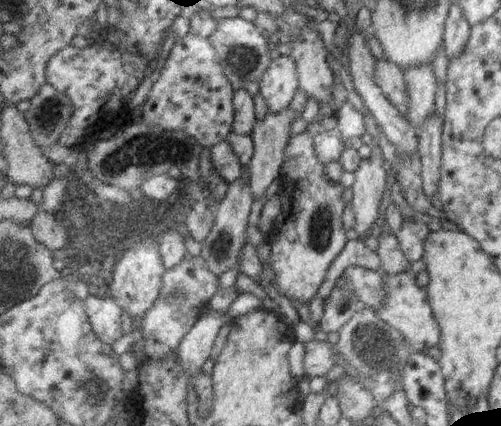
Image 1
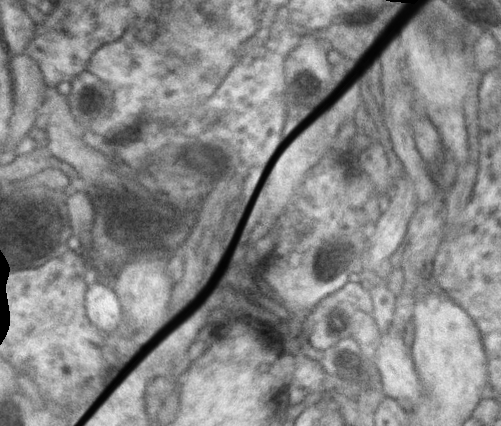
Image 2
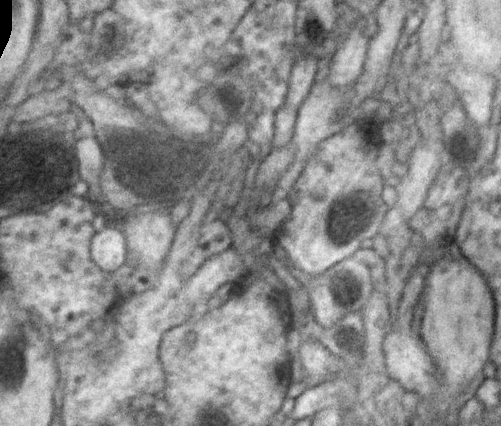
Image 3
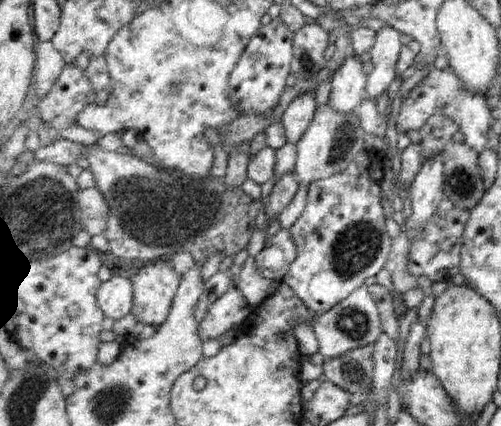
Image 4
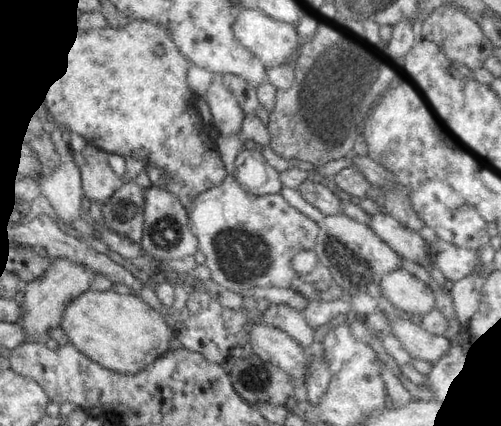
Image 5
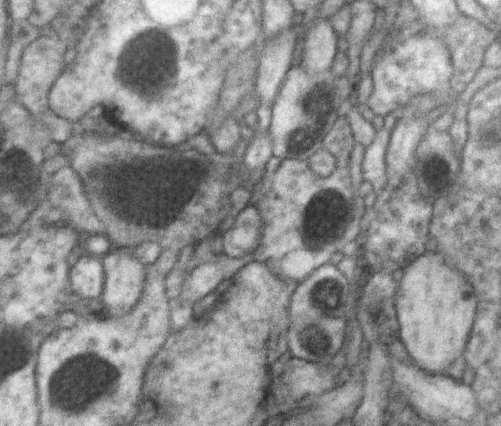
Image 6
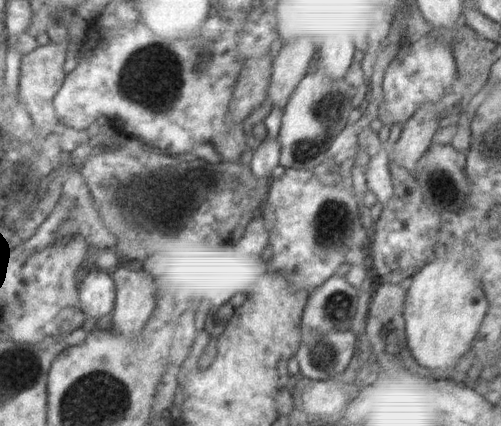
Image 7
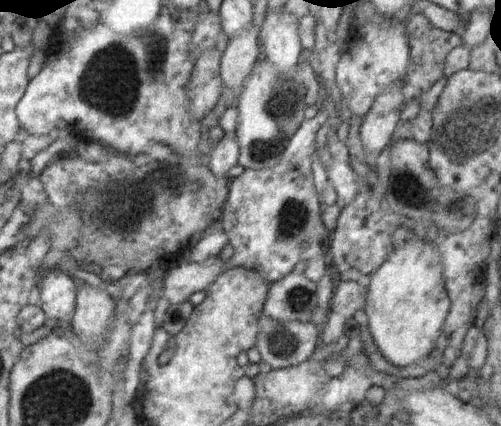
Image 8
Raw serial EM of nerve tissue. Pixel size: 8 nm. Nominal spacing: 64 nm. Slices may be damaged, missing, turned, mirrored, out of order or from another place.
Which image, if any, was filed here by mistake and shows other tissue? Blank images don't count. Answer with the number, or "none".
none

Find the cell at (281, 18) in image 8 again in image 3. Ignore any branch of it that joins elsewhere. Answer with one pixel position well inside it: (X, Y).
(349, 62)

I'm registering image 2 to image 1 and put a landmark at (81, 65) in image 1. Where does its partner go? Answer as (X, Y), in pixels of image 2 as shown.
(128, 64)

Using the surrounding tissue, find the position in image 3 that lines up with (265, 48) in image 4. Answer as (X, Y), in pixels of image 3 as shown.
(271, 7)

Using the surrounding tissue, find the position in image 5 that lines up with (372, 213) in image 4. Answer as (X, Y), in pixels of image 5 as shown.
(268, 276)

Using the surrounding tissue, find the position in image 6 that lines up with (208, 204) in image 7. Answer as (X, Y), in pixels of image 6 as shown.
(199, 195)

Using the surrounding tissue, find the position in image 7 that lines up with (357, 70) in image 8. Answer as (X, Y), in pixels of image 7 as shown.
(404, 77)

